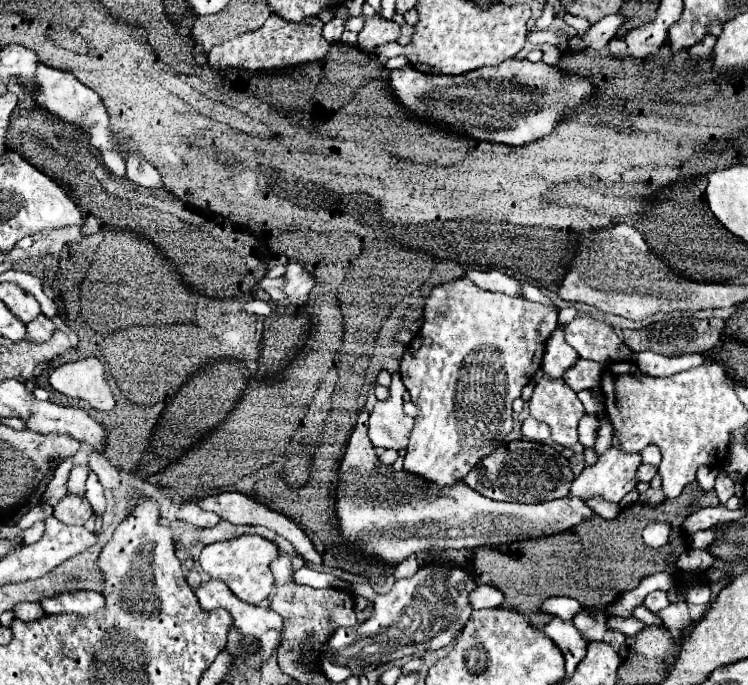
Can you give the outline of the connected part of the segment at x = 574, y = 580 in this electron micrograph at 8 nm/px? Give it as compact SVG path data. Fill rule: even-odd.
M698 482L688 484L678 498L666 499L658 506L632 504L620 510L614 520L604 520L598 514L588 520L588 524L578 524L572 532L562 532L556 536L548 536L544 540L526 540L524 544L512 544L504 548L482 548L476 552L468 550L442 550L442 552L426 552L426 560L432 556L444 556L454 564L470 568L476 584L492 584L504 592L504 604L524 612L530 622L538 628L546 626L552 616L542 614L540 606L550 596L570 596L576 598L584 608L604 610L610 606L616 596L626 590L634 590L638 582L656 572L672 574L680 584L680 570L676 566L680 554L684 554L688 546L688 536L682 530L682 522L688 516L689 505L699 504L702 508L717 506L719 502L716 492L702 491ZM652 522L670 522L672 534L668 544L654 550L648 548L642 540L642 530Z

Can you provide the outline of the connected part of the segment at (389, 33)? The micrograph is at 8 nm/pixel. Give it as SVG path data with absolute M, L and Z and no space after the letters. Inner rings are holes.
M378 14L372 18L364 18L366 26L358 34L358 48L370 50L388 42L398 42L400 38L400 26L396 22L386 22Z

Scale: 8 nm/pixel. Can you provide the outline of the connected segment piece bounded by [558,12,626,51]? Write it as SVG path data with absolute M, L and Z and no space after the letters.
M617 12L604 17L601 21L592 25L583 35L566 38L562 32L558 32L558 34L560 34L564 40L568 40L572 50L578 51L584 48L592 48L599 51L615 36L616 30L619 29L625 21L626 18L622 16L620 12Z

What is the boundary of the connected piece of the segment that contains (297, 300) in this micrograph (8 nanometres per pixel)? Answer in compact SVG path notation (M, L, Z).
M288 264L286 272L286 288L284 292L290 296L290 302L296 306L304 306L308 300L308 292L312 290L316 278L312 272L308 272L302 264Z

